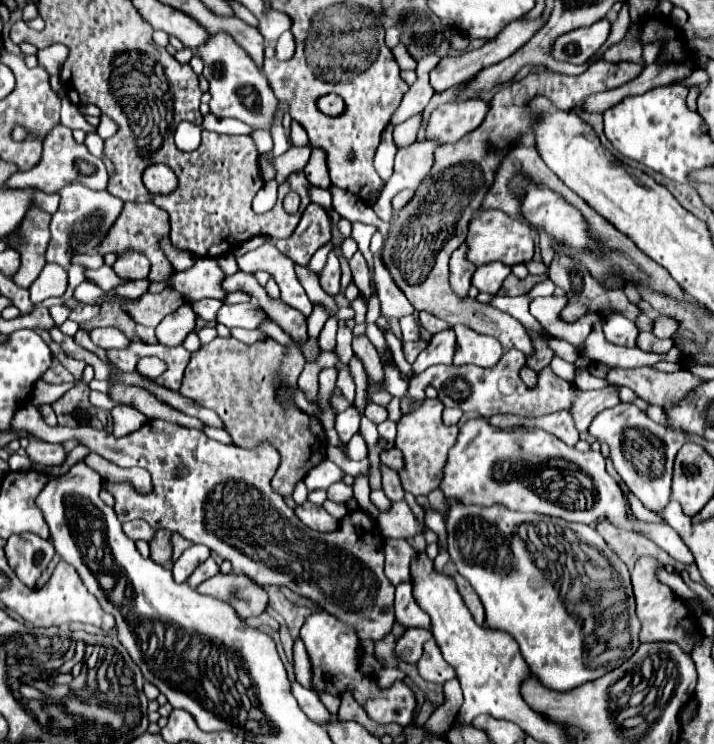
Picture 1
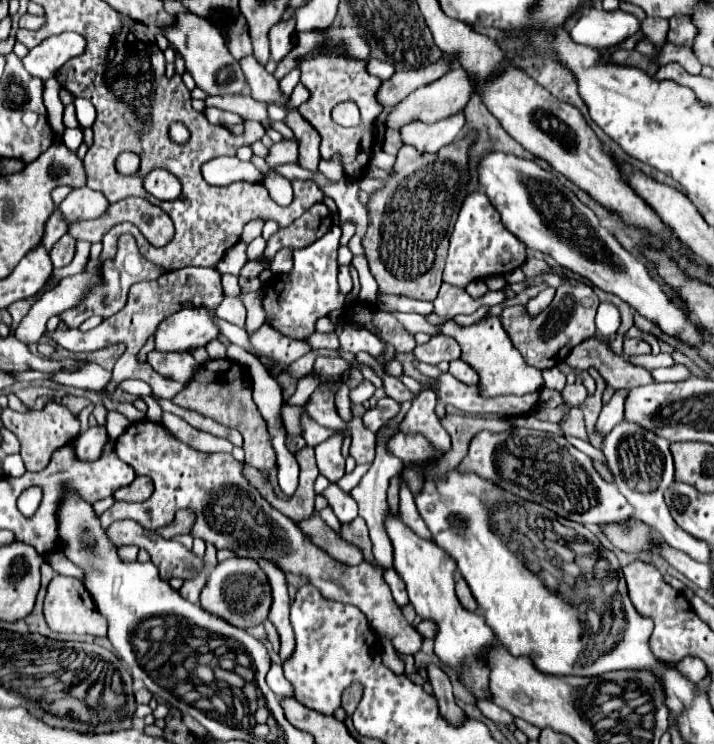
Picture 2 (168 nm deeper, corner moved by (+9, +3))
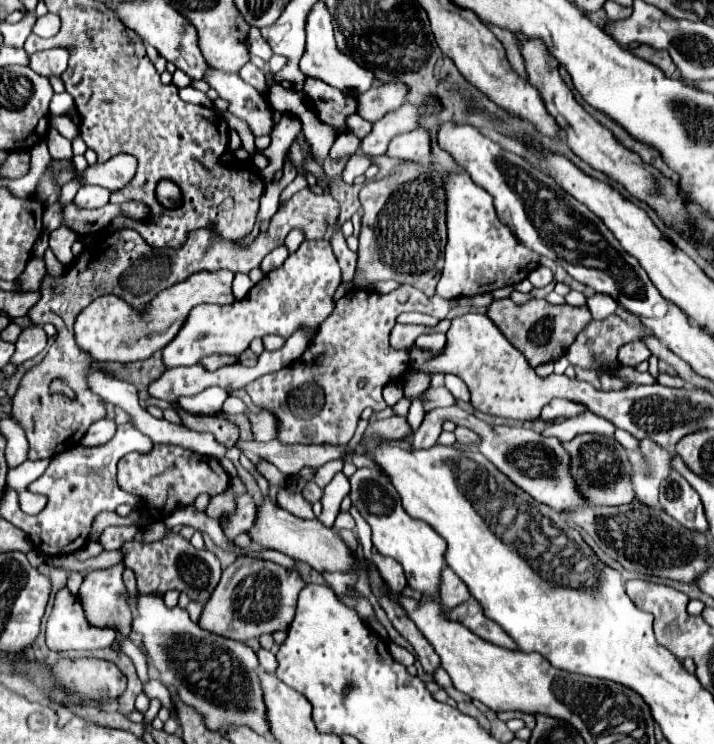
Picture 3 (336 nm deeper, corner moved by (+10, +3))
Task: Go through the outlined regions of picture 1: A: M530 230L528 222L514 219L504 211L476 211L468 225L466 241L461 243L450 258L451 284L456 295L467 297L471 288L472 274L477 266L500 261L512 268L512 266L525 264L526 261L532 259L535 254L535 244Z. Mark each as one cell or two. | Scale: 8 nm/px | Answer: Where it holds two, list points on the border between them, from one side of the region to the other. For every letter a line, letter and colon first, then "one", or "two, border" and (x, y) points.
A: two, border (466, 241), (468, 248), (466, 256), (476, 266)

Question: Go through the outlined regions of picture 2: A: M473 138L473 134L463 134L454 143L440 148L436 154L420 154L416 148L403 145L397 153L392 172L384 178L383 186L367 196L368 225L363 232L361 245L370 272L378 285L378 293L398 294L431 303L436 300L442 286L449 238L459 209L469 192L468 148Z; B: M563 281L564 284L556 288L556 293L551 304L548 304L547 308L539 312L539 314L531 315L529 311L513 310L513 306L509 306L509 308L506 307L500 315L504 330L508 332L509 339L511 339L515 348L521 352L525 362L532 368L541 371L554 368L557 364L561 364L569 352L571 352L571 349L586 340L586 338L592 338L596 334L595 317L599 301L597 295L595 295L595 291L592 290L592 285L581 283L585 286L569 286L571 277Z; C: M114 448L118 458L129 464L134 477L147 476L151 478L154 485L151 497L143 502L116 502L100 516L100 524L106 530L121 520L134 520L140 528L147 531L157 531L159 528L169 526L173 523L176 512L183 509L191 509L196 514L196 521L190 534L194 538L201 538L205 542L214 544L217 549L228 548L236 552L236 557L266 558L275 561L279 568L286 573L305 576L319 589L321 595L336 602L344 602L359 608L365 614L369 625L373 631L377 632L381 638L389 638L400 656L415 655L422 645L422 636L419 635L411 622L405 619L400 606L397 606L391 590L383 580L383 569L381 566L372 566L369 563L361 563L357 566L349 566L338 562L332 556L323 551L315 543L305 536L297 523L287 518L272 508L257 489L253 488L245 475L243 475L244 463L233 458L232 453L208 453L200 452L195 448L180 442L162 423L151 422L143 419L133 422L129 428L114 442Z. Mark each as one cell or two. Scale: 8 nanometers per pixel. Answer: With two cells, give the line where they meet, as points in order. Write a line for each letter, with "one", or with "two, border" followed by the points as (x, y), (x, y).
A: one
B: one
C: one

